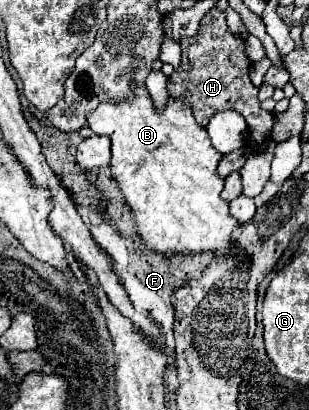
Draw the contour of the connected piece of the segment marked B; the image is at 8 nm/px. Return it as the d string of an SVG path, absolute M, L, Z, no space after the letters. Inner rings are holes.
M134 86L132 92L132 100L100 102L98 108L86 116L86 122L92 132L104 134L112 140L112 178L118 182L126 204L132 208L136 230L142 242L148 250L154 250L162 256L172 256L174 252L234 252L230 236L238 228L238 222L228 214L228 202L220 198L224 180L216 174L216 166L222 154L212 148L206 130L194 120L192 106L182 100L170 98L164 110L158 112L144 86Z

